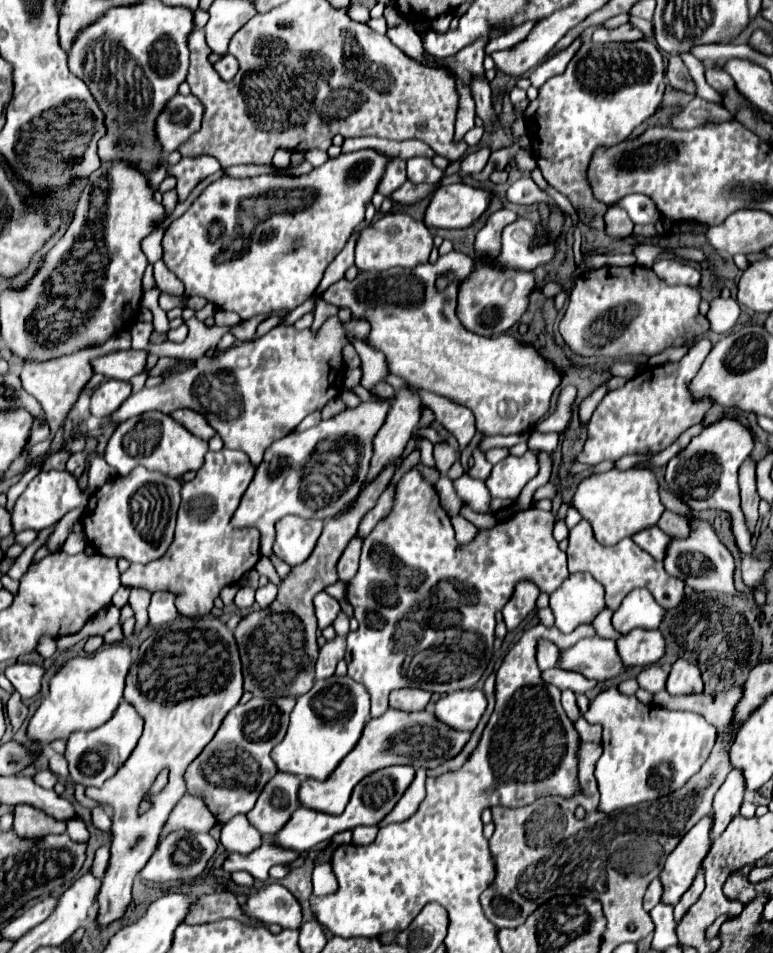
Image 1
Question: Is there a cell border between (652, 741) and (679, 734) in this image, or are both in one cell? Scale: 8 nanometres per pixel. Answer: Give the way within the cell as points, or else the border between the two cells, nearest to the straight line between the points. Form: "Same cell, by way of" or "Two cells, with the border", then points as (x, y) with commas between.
Same cell, by way of (678, 730)

